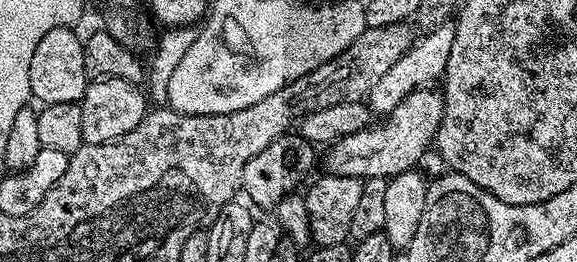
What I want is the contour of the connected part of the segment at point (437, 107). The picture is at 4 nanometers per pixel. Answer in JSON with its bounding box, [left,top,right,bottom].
[322,86,444,181]

